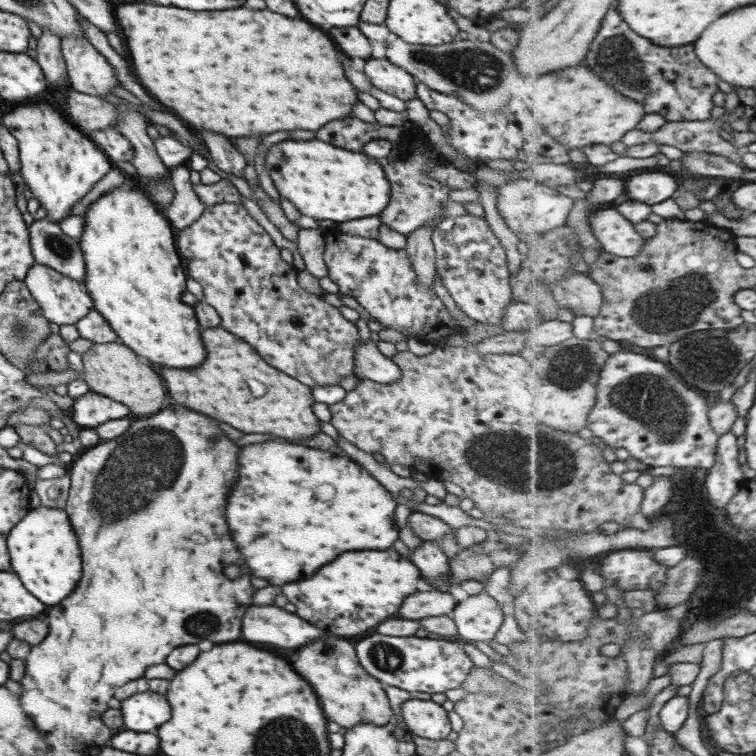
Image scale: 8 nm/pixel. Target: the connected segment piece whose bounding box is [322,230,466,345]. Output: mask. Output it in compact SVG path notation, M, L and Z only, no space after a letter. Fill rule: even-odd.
M336 230L324 232L323 237L322 259L327 267L326 276L337 285L339 292L354 298L382 328L405 330L417 339L439 345L451 334L466 332L433 289L416 281L405 249L387 248L377 239L349 236Z

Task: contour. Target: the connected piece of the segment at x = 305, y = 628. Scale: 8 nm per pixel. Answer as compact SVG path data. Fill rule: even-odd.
M249 606L241 618L241 636L245 640L279 648L295 648L321 634L323 630L275 606Z

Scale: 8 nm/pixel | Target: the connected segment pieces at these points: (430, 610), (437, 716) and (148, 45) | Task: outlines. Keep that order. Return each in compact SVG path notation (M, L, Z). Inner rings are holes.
M429 588L431 592L417 592L403 600L401 604L401 618L419 620L423 617L448 615L456 605L456 601L448 592L439 592Z
M407 699L401 702L400 715L405 729L429 740L445 739L450 726L447 711L431 700Z
M121 4L113 16L125 36L133 74L139 84L165 108L195 128L225 136L261 136L277 130L317 130L329 120L343 118L357 100L343 76L331 40L303 20L291 20L269 10L185 12L173 6Z

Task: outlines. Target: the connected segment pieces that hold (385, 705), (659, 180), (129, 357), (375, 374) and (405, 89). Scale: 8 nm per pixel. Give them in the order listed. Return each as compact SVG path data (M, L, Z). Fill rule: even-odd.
M333 636L315 640L297 650L297 658L291 666L313 688L327 720L345 728L351 728L359 722L371 722L375 726L390 722L392 708L385 691L381 690L377 679L367 676L367 672L359 666L353 646L347 640L339 640Z
M655 171L639 172L627 178L626 192L630 200L645 204L659 204L678 194L679 186L675 175Z
M93 343L81 356L83 366L81 378L91 391L124 404L137 416L149 416L163 406L165 388L159 376L151 370L151 366L141 364L135 356L129 347L125 348L121 343Z
M371 339L357 342L353 349L352 374L379 384L395 382L400 377L399 367L383 356Z
M374 54L364 60L363 75L372 86L405 102L415 98L415 80L383 55Z

